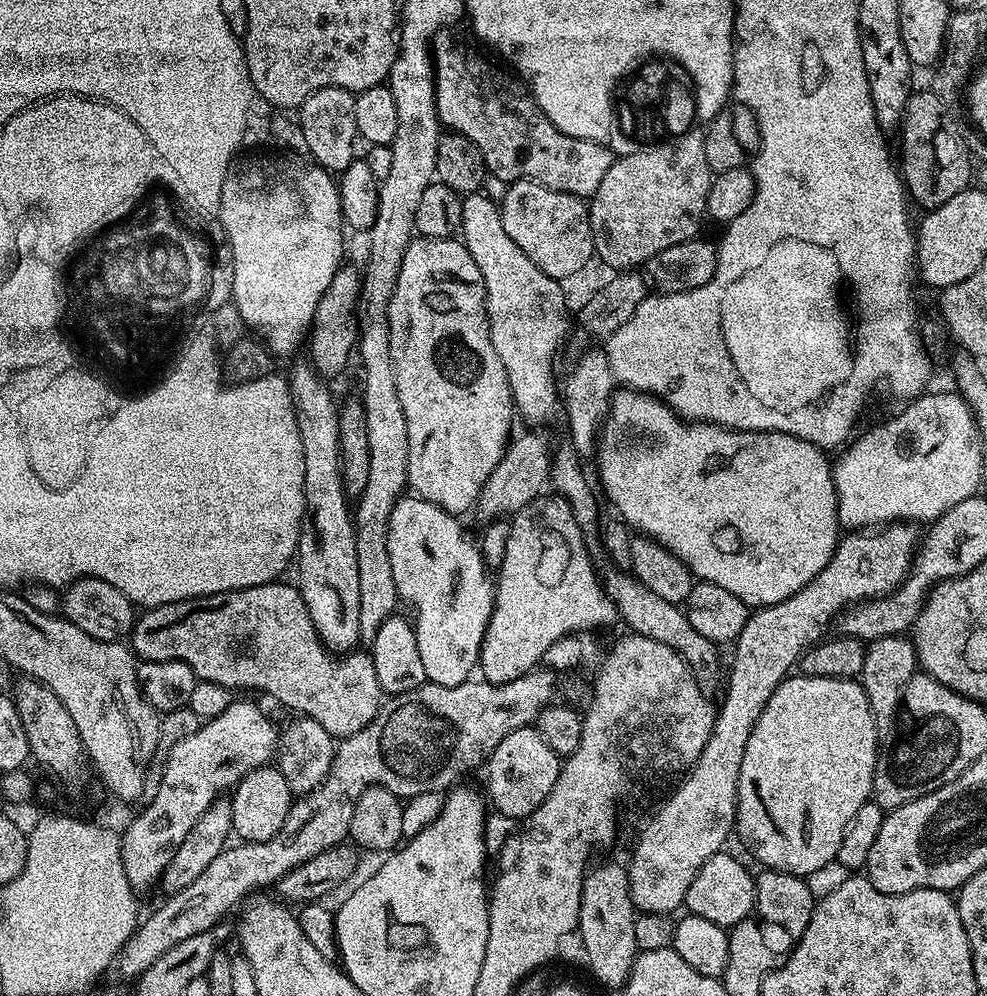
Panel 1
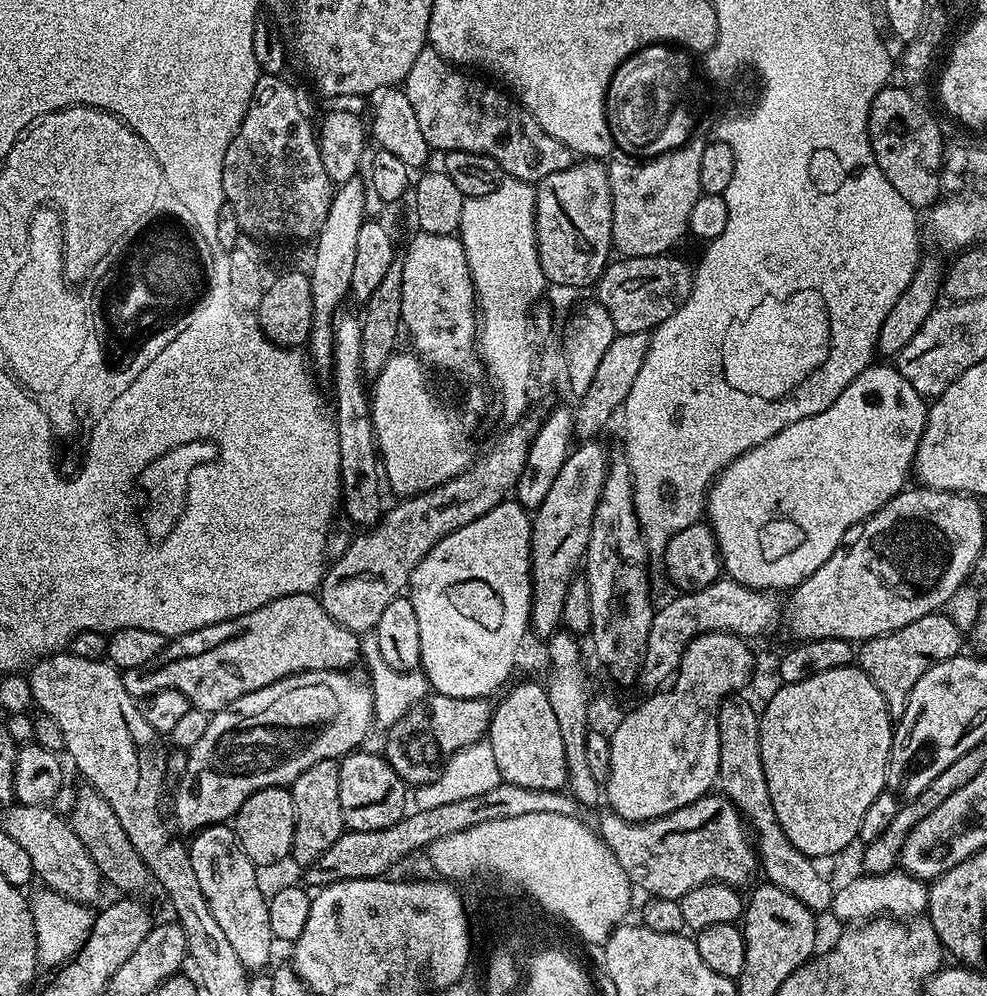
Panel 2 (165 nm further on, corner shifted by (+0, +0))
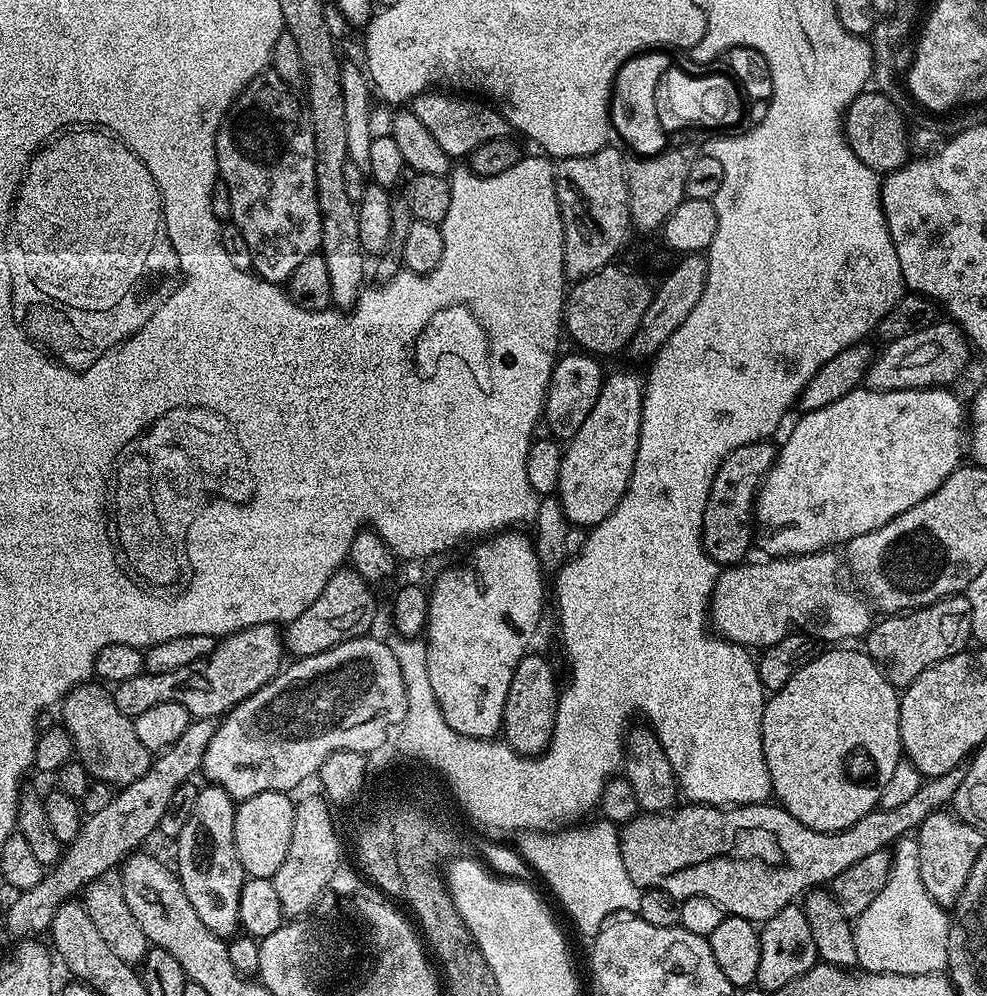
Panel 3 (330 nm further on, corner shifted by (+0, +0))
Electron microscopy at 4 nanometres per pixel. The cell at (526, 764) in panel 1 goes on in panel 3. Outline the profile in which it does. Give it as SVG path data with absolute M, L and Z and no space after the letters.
M525 654L514 670L514 678L510 678L510 690L506 694L504 707L504 727L502 729L503 743L511 746L512 751L522 756L538 756L552 740L552 731L556 721L556 701L558 699L558 684L556 688L556 674L552 664L544 656Z

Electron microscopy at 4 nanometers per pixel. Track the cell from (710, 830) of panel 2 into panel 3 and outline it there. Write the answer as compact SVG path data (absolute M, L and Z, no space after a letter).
M965 769L950 770L944 776L934 776L921 783L918 794L912 795L902 806L877 807L867 812L854 826L840 832L819 832L794 818L776 802L717 806L714 804L685 803L675 810L638 814L619 829L622 860L626 871L641 890L656 888L675 900L691 896L705 896L718 902L729 916L746 918L753 922L767 922L782 909L799 901L809 890L827 885L842 870L862 862L866 854L883 852L896 841L915 833L930 814L947 809L962 786Z

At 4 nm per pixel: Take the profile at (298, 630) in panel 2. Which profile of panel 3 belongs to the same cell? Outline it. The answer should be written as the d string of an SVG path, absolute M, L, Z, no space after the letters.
M259 624L243 628L240 632L223 637L211 654L206 658L198 658L198 662L190 662L190 666L170 670L170 674L144 672L134 678L126 678L126 682L111 689L114 706L118 706L122 714L135 718L145 710L150 710L150 706L158 706L158 702L178 702L186 706L193 718L220 718L279 675L285 663L284 656L285 641L277 625Z

